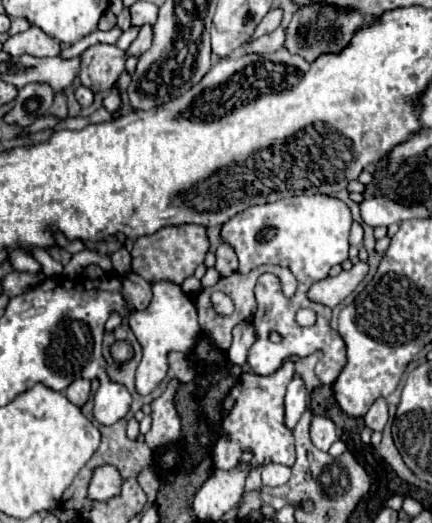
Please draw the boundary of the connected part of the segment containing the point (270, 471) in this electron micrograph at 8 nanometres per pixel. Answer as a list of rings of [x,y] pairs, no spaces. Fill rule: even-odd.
[[[267,464],[263,466],[261,478],[263,478],[263,486],[273,488],[273,486],[283,486],[291,476],[291,468],[283,466],[283,464]]]

